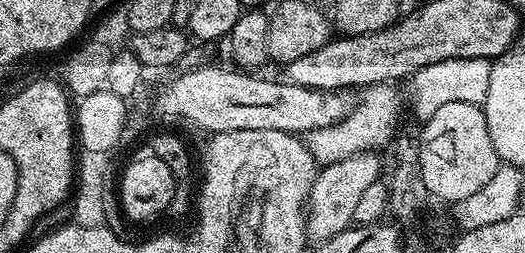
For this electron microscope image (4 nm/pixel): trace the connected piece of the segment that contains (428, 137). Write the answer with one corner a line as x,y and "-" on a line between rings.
443,104
439,112
424,119
422,126
425,127
419,130
419,168
423,168
423,184
427,184
427,192
434,199
442,198
448,204
467,200
495,176
499,159
481,106

